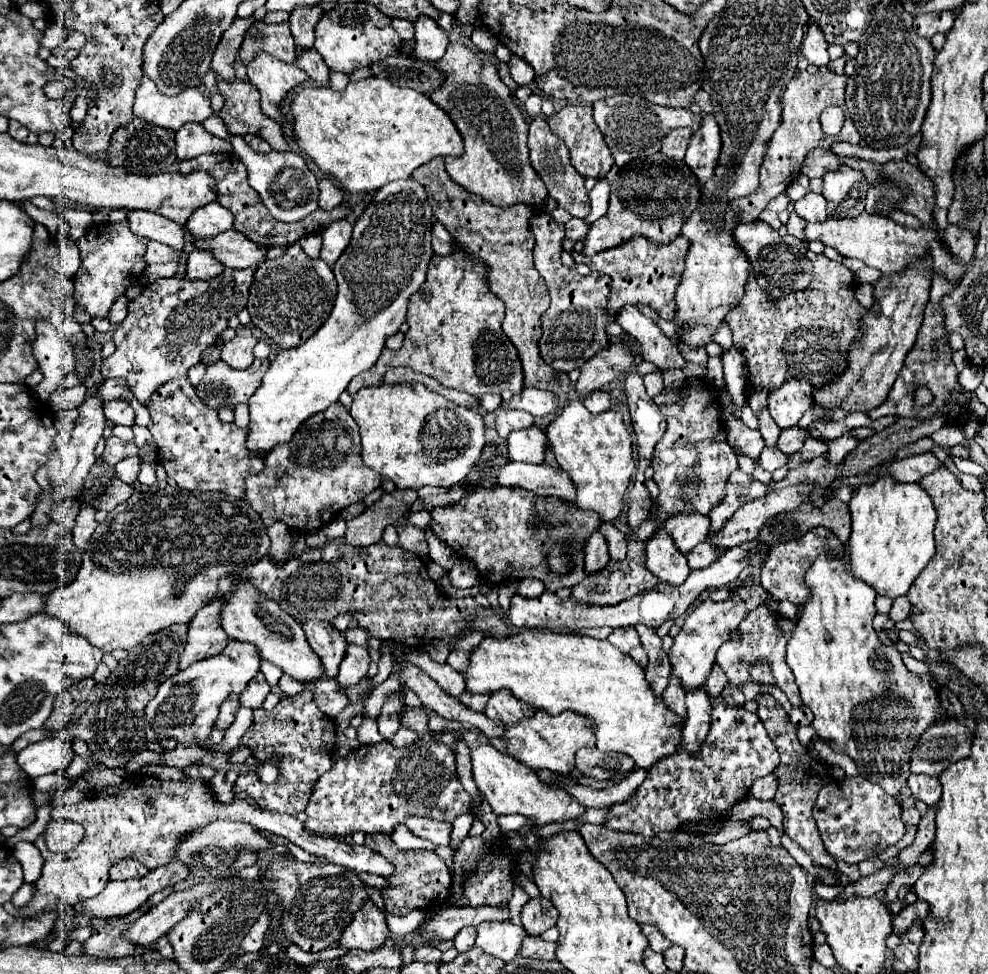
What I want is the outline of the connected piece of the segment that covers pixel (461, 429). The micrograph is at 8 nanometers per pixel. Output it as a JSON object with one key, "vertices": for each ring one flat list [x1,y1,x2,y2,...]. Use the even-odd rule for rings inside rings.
{"vertices":[[423,384,365,386,353,396,351,414,361,428,363,464,387,476,397,488,437,486,449,488,461,482,479,460,485,436,483,418,457,406]]}

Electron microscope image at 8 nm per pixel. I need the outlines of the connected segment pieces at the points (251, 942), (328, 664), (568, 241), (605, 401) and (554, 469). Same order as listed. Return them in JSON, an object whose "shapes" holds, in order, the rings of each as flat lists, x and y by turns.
{"shapes":[[[265,910,263,916,253,924,251,932,245,936,245,940,243,940,243,944,241,944,241,948,239,948,237,954,261,950,263,948,263,936,265,936,267,928,269,928,269,910]],[[309,620,307,624,301,624,301,626,305,630,307,642,323,660,325,678,335,678,347,648,347,640,343,632,333,628,333,624,329,622,317,622,317,620]],[[571,218,567,224,565,224,565,240,563,240,563,248,565,250,571,250,575,246,577,240,583,240,589,232,589,224,581,218]],[[595,390,595,392,591,392,589,396,585,396,583,404,587,406,589,412,597,414,597,412,609,410,609,406,611,406,611,396,609,396,609,392,605,392,605,390]],[[523,462,511,464,499,470,497,482,501,486,529,488,537,496,563,496,569,502,573,502,577,496,577,486,559,466,531,466]]]}

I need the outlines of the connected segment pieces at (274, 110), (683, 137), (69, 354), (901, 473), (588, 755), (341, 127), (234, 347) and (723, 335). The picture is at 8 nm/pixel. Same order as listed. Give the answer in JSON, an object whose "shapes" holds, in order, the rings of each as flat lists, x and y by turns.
{"shapes":[[[259,52,249,64,247,64,247,78,251,84,257,86,261,94,261,108,263,112,281,122,281,112,279,112,279,102,287,96,287,92,305,82,307,74,299,70,295,64,283,62,269,52]],[[677,128,673,132,669,132,663,142,661,142,661,152,673,160,683,160,685,158,685,150,691,138,691,130,689,128]],[[41,322,35,338,35,356,41,372,47,372,47,376,33,392,39,400,47,402,61,386,63,376,75,369,72,346,49,322]],[[931,452,903,458,903,460,893,460,887,464,887,470,897,480,903,480,903,482,919,482,923,476,927,476,929,472,935,472,939,468,945,468,945,464]],[[581,748,575,754,575,768,583,772,583,776,607,780,619,772,633,770,635,762,631,760,631,756,625,756,621,752,601,752,597,748]],[[365,78,349,82,345,90,337,92,329,86,301,88,291,102,293,112,293,138,297,146,317,164,317,168,331,176,345,194,369,194,383,184,399,178,409,178,415,168,435,156,461,156,463,140,451,118,439,110,425,94,409,88,391,86,383,78]],[[243,328,237,332,237,336,223,344,221,358,235,370,247,370,253,364,253,348,257,344,257,338,251,334,251,330]],[[723,324,723,328,719,328,719,332,715,334,715,338,713,338,717,344,723,344,721,348,723,348,723,352,727,352,731,346,733,346,733,340,731,340,731,330,729,330,729,326,727,324]]]}

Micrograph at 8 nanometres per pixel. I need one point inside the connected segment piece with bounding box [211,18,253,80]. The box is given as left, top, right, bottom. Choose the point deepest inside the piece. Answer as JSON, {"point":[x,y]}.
{"point":[232,38]}

